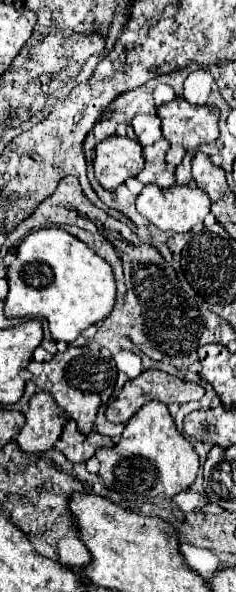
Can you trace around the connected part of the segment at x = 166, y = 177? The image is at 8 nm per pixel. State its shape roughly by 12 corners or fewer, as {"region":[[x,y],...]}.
{"region":[[161,138],[143,148],[141,184],[169,188],[175,174],[165,162],[169,144]]}

